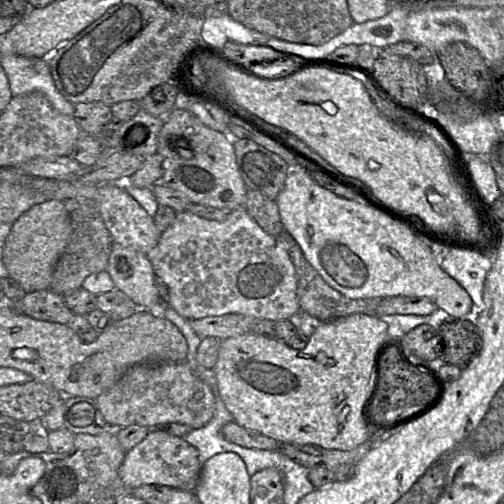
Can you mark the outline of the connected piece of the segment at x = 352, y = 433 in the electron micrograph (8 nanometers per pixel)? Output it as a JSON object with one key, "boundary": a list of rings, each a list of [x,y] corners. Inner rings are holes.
{"boundary":[[[354,313],[322,322],[302,350],[293,349],[278,338],[267,338],[253,332],[221,340],[218,359],[212,368],[220,397],[238,425],[281,444],[352,450],[369,439],[362,407],[373,384],[376,356],[394,339],[388,337],[387,329],[387,323],[375,313]]]}

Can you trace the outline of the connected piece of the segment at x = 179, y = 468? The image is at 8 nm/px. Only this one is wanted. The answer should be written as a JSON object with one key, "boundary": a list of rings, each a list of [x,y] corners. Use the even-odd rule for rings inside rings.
{"boundary":[[[151,429],[139,444],[125,453],[119,476],[130,491],[145,484],[163,485],[171,489],[195,492],[203,464],[195,447],[183,438],[173,436],[163,429]]]}

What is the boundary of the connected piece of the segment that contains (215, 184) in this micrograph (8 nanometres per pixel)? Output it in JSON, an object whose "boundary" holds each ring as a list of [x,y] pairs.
{"boundary":[[[173,109],[164,118],[157,153],[162,156],[161,183],[183,193],[191,203],[232,211],[245,208],[247,187],[239,173],[229,135],[205,126],[187,109]]]}

